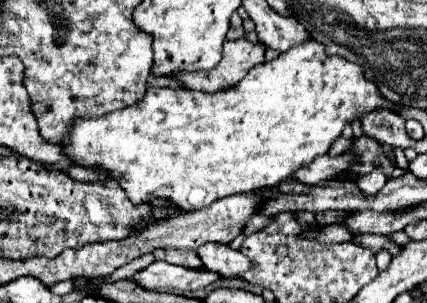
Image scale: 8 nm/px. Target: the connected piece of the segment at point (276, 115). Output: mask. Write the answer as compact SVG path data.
M308 40L272 62L254 66L230 90L204 94L194 90L148 88L140 102L124 110L110 112L110 116L98 120L76 120L62 146L80 166L106 168L134 204L160 196L172 200L182 210L198 210L224 196L278 186L300 166L326 154L346 122L374 108L392 108L392 104L382 100L376 84L364 78L362 68L344 58L324 54L322 44Z

